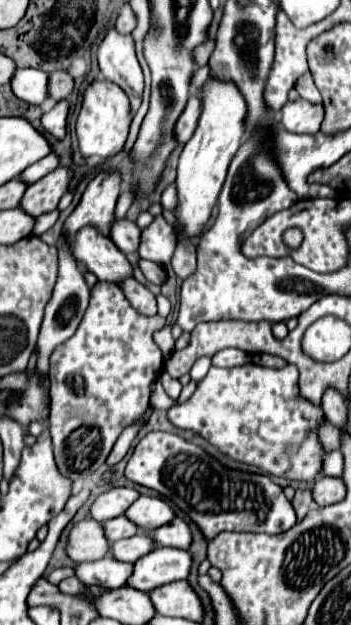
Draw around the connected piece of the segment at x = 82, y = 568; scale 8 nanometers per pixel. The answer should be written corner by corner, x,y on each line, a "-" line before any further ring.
104,556
102,560
82,562
74,568
74,576
82,584
96,584
104,588
120,588
126,584
132,574
132,564
118,562
112,556

